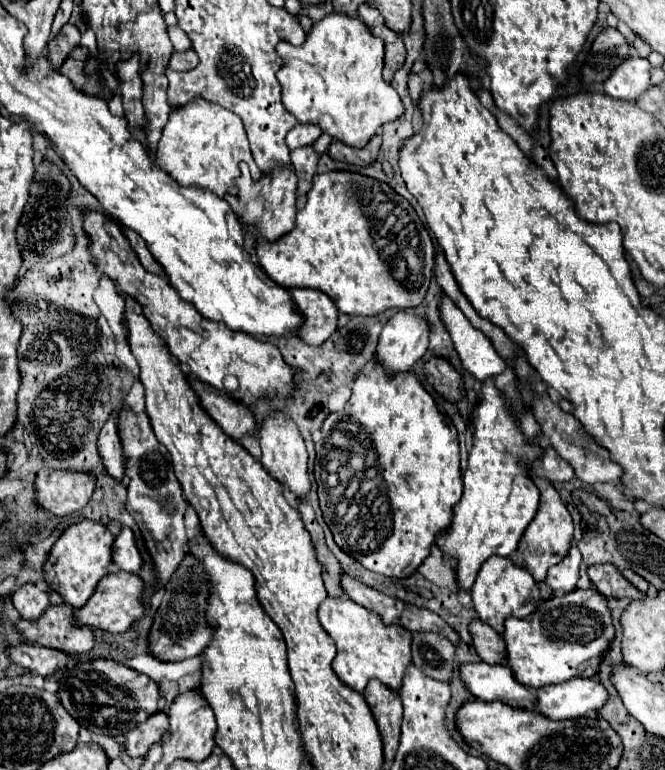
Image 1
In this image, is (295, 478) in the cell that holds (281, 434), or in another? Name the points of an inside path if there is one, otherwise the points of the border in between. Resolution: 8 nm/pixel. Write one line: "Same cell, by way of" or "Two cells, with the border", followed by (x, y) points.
Same cell, by way of (291, 447)

